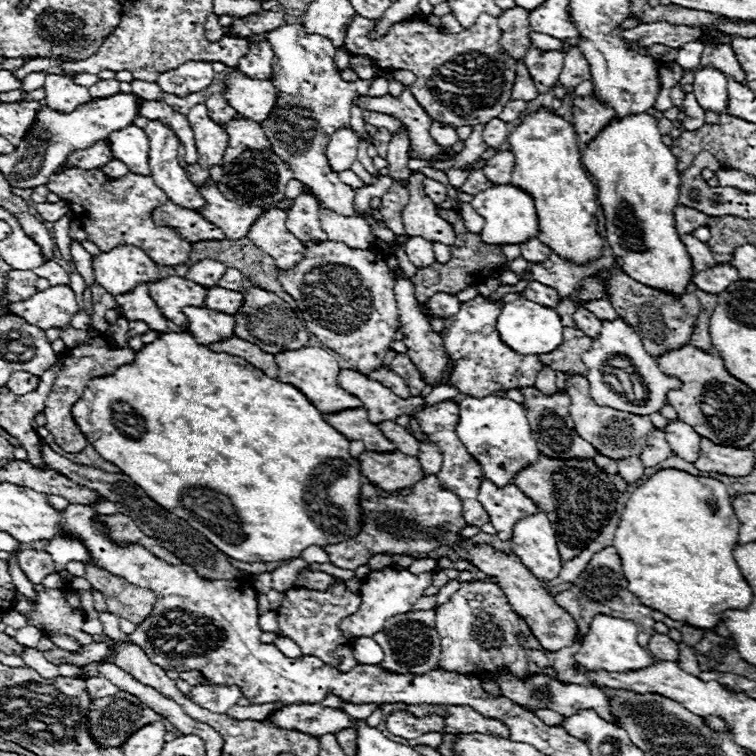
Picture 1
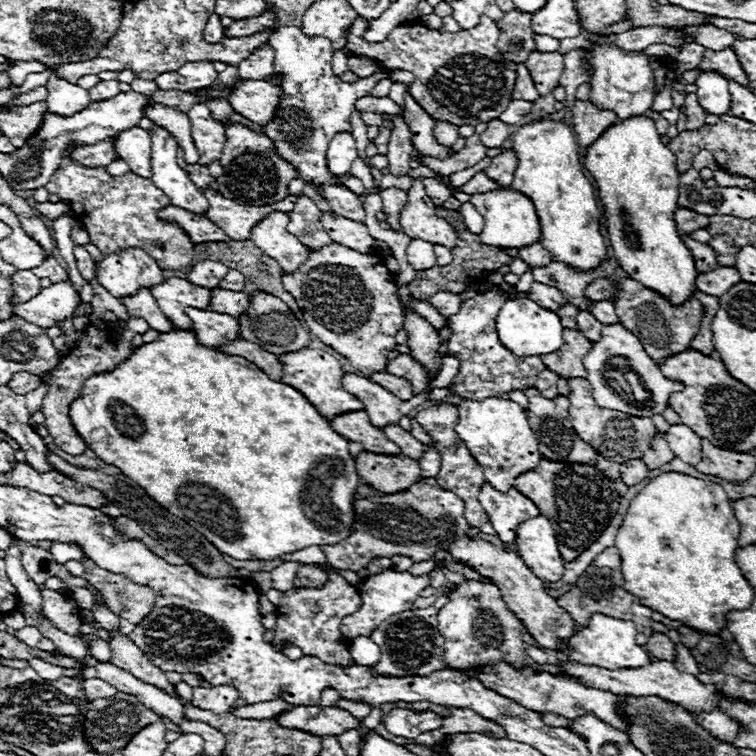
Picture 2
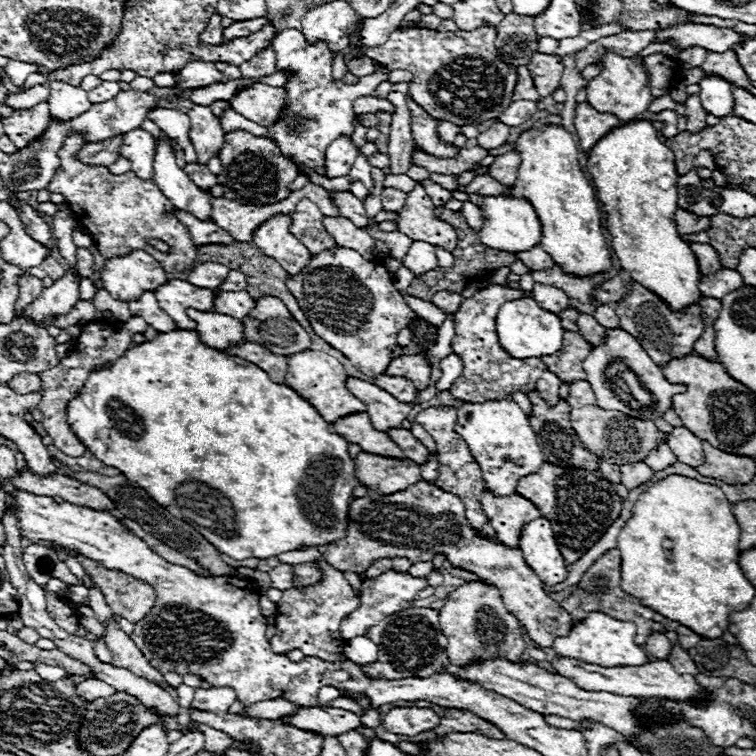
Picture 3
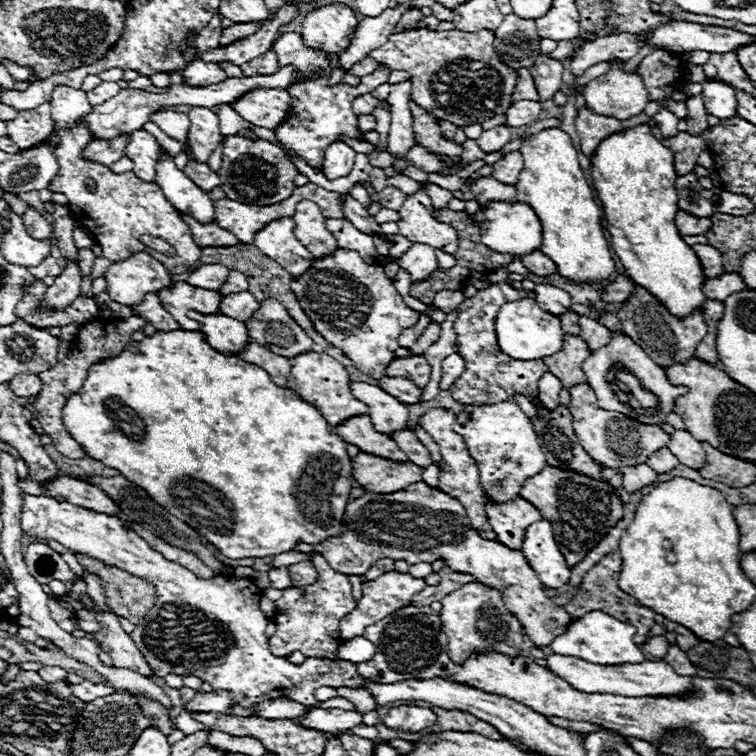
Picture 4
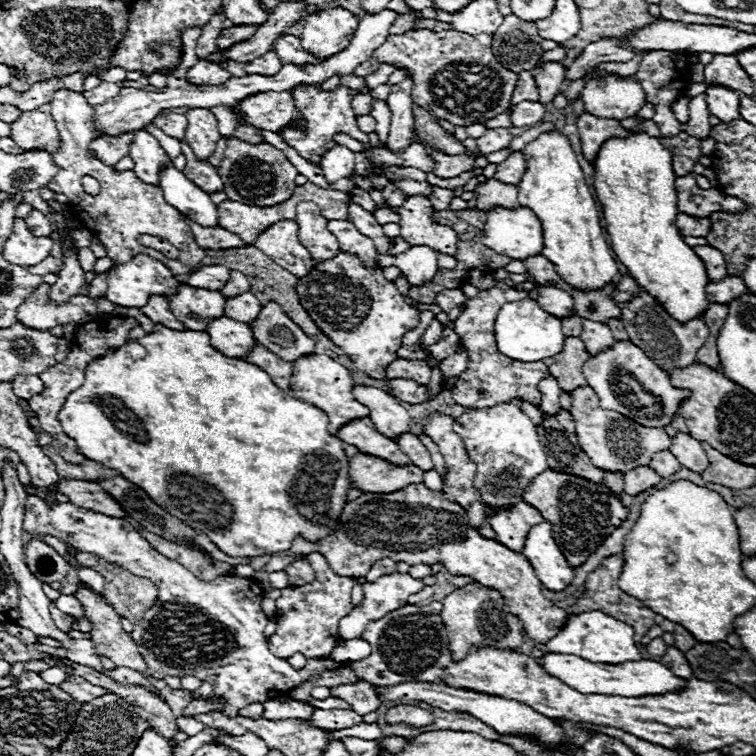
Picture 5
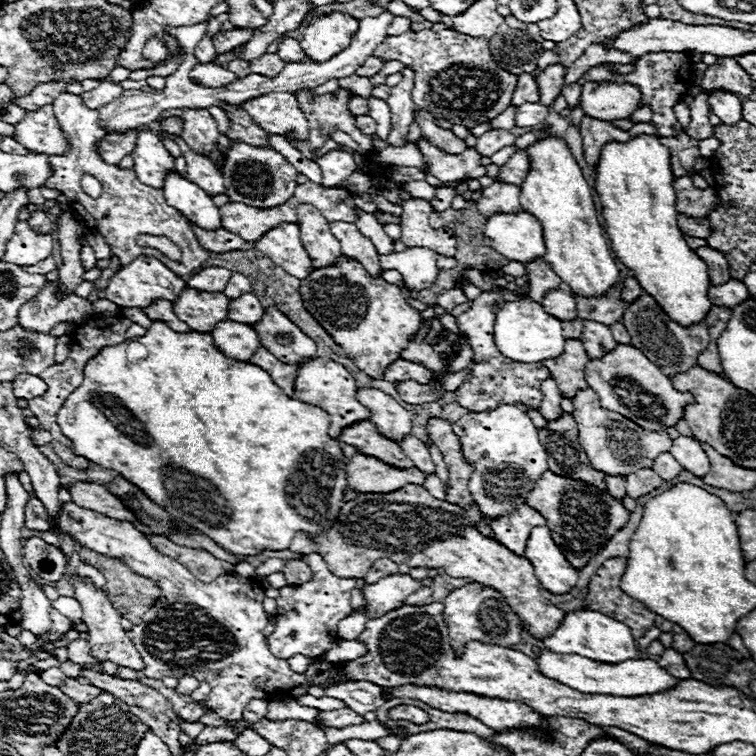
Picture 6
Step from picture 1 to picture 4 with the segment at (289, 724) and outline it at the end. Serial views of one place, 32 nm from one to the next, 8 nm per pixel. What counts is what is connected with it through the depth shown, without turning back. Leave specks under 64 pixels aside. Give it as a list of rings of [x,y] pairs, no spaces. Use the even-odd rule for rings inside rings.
[[[310,708],[308,714],[298,716],[294,720],[306,728],[322,730],[326,736],[332,736],[358,726],[362,722],[362,716],[358,712],[338,708]]]

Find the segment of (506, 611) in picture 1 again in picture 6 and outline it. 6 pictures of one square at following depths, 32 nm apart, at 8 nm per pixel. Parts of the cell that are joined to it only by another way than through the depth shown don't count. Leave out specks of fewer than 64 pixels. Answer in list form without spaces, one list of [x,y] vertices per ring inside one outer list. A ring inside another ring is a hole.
[[[472,582],[462,588],[452,590],[444,600],[444,614],[442,616],[448,626],[448,636],[450,636],[450,642],[452,642],[456,656],[464,654],[464,648],[470,640],[508,648],[508,646],[520,644],[520,638],[522,638],[520,618],[510,610],[504,596],[498,590],[486,588],[478,582]]]

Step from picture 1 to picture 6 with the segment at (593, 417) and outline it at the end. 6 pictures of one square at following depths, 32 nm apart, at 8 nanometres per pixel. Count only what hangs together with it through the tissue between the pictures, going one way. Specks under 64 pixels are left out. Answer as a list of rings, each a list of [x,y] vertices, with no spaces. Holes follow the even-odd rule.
[[[592,388],[578,390],[572,398],[572,404],[574,404],[572,416],[574,416],[574,422],[578,426],[580,446],[588,454],[592,466],[596,470],[602,470],[604,474],[626,476],[626,474],[630,474],[630,470],[652,468],[654,458],[662,450],[670,450],[670,446],[672,446],[672,438],[664,430],[662,432],[644,430],[642,426],[634,424],[632,420],[624,418],[622,414],[600,408],[598,396]]]

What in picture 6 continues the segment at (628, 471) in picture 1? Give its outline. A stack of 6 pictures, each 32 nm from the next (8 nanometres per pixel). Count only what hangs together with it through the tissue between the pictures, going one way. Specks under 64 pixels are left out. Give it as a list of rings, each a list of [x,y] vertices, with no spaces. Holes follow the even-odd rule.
[[[650,468],[636,470],[636,472],[628,474],[625,480],[626,494],[630,494],[632,498],[640,498],[642,494],[646,494],[662,484],[662,478]]]

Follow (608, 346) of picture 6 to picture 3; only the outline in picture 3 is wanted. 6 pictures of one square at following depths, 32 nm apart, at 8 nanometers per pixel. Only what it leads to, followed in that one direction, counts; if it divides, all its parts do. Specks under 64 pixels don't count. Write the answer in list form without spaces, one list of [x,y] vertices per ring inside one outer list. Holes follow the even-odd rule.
[[[578,314],[578,328],[580,328],[580,334],[592,344],[592,346],[598,346],[598,342],[602,342],[604,338],[604,326],[596,322],[594,316],[590,314]]]

